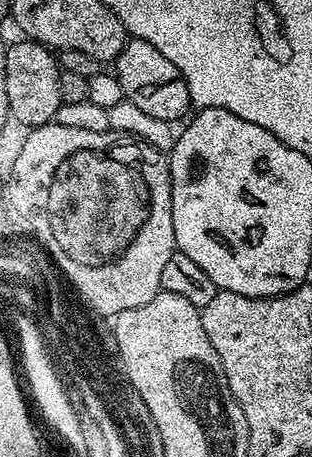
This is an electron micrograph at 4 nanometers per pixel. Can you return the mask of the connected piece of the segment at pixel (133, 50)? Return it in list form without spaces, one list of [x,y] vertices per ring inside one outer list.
[[[131,37],[127,40],[114,59],[113,72],[117,83],[121,83],[126,101],[133,103],[133,107],[141,107],[141,111],[153,115],[153,119],[175,123],[186,109],[192,108],[189,87],[177,67],[173,67],[173,63],[169,63],[169,59],[165,59],[165,55],[145,39]]]

